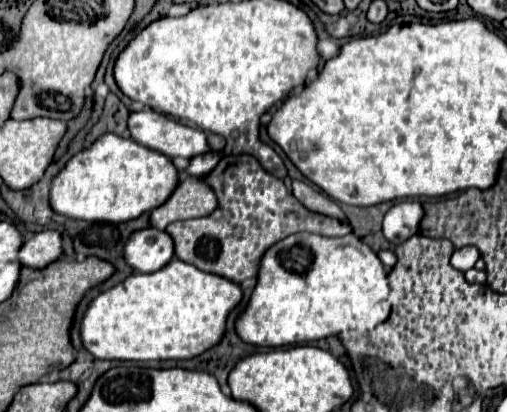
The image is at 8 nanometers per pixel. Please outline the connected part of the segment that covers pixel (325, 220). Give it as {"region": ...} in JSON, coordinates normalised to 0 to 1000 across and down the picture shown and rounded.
{"region":[[[442,376],[434,386],[434,396],[422,405],[422,415],[402,425],[402,444],[422,464],[422,473],[430,483],[430,502],[406,527],[375,532],[375,536],[347,536],[335,551],[327,551],[327,566],[343,580],[343,614],[351,629],[359,629],[406,663],[450,672],[462,687],[481,687],[485,677],[501,677],[505,672],[505,633],[513,633],[521,604],[529,604],[529,595],[576,570],[576,566],[607,561],[607,566],[627,566],[627,570],[643,570],[643,575],[675,575],[694,561],[690,546],[679,546],[659,527],[604,507],[592,488],[584,488],[580,473],[568,468],[564,449],[552,434],[525,420],[517,410],[517,400],[497,376],[458,376],[458,400],[454,400],[454,376]]]}

